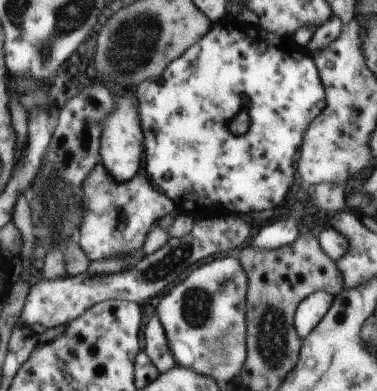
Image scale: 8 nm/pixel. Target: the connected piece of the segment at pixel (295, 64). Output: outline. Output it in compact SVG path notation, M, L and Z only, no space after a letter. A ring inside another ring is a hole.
M227 16L218 22L213 22L211 30L193 44L180 58L168 63L168 66L159 79L144 80L135 88L138 96L138 116L140 116L140 128L144 130L144 170L155 188L162 194L166 194L174 202L175 210L180 215L193 218L194 221L204 218L224 218L242 212L258 212L258 210L274 210L278 208L286 194L290 184L294 182L294 160L298 156L298 150L304 140L304 132L310 123L326 108L326 96L324 84L320 80L318 68L310 53L303 45L296 44L293 37L283 37L268 32L260 24L253 25L240 21L237 17L230 20ZM246 111L250 120L250 130L243 135L234 135L229 131L229 123L236 114Z

